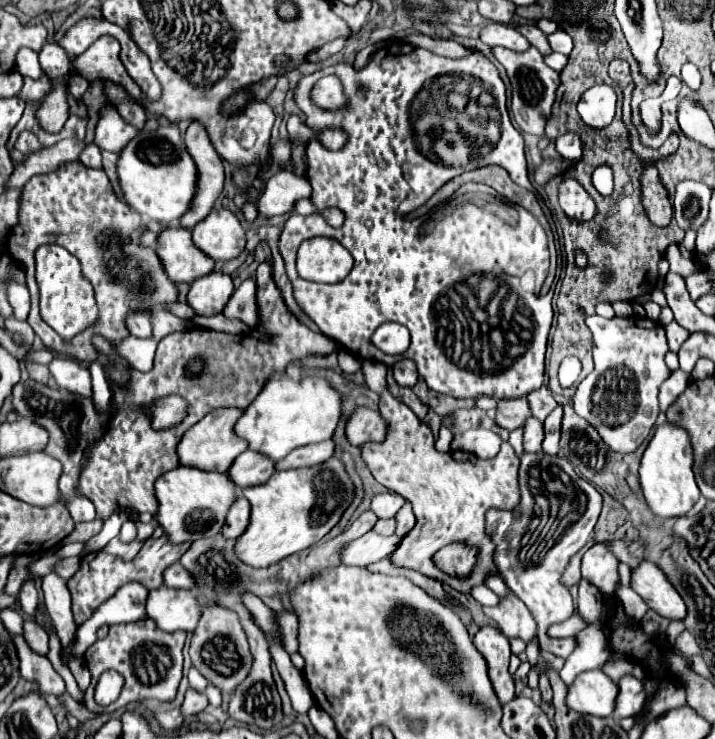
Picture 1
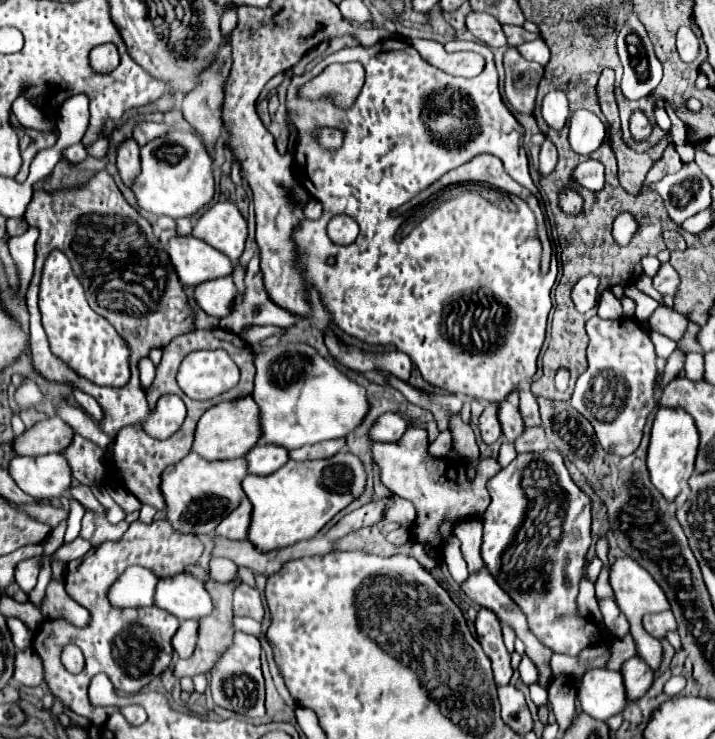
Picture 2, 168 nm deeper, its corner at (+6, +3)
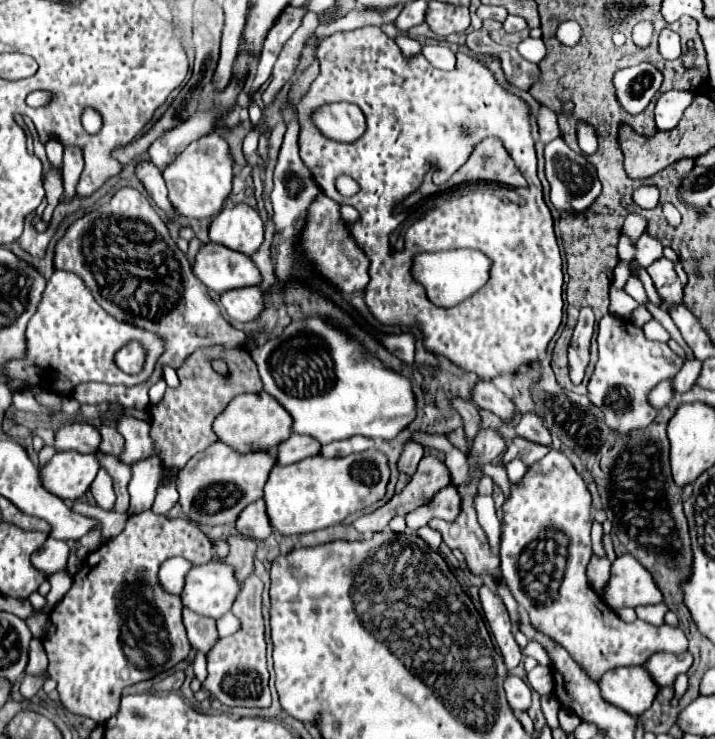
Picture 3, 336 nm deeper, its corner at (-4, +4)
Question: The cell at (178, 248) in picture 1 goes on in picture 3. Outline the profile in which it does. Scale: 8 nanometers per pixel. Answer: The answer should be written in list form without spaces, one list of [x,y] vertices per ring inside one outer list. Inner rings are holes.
[[[206,243],[200,247],[194,257],[192,271],[208,289],[216,293],[258,285],[262,281],[260,271],[250,257],[218,243]]]

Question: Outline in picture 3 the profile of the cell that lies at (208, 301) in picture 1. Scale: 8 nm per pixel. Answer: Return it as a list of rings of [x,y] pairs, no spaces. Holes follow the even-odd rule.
[[[240,287],[226,291],[220,295],[220,303],[224,305],[228,317],[240,323],[252,321],[264,309],[264,299],[258,287]]]

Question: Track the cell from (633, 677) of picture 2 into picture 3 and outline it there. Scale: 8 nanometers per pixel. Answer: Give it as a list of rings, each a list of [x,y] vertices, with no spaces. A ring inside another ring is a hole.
[[[686,651],[682,655],[672,653],[654,653],[646,663],[646,671],[652,675],[654,683],[660,687],[672,685],[678,673],[686,673],[692,665],[692,655]]]

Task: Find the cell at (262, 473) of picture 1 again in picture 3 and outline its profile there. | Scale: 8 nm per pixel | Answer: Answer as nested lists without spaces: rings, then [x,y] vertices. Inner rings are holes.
[[[290,435],[284,443],[276,447],[276,459],[278,465],[290,465],[306,457],[318,455],[318,451],[320,451],[320,443],[316,439],[308,435]]]

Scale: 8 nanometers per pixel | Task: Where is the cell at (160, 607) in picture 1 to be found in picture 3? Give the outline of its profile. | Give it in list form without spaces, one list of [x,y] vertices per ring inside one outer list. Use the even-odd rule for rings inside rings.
[[[210,561],[190,569],[186,575],[186,587],[182,589],[182,605],[198,615],[212,619],[230,611],[240,585],[230,565],[222,561]]]

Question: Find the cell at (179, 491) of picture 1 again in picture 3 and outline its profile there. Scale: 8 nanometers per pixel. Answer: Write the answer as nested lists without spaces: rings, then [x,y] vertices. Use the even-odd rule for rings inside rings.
[[[216,441],[206,451],[200,451],[186,463],[178,473],[176,489],[180,493],[180,507],[192,523],[198,525],[230,525],[238,519],[240,511],[262,497],[262,487],[268,479],[270,469],[276,465],[276,459],[266,451],[240,455],[228,445]]]

